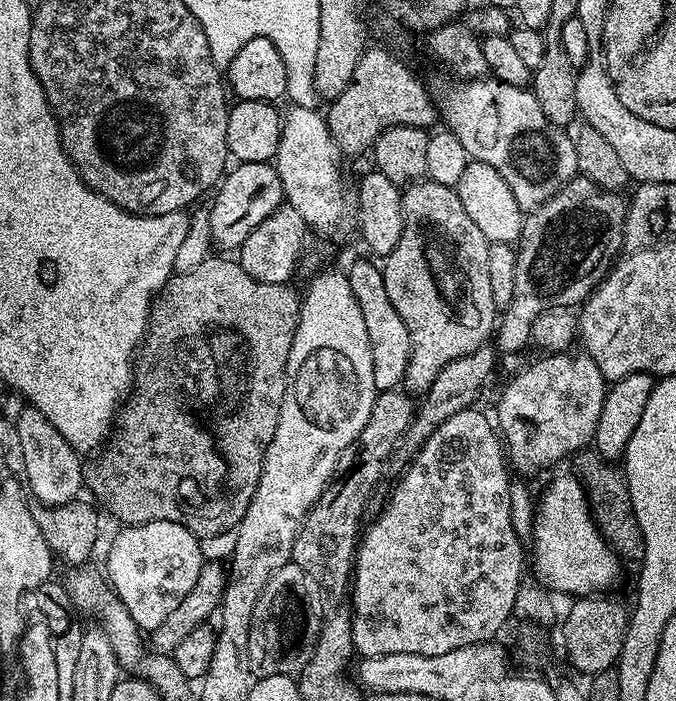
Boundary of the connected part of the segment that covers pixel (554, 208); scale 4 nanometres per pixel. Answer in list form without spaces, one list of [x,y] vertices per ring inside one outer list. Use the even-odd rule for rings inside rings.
[[[579,174],[572,177],[570,182],[566,182],[560,189],[552,195],[546,202],[542,202],[537,208],[531,209],[523,217],[523,224],[521,226],[521,234],[518,243],[515,245],[516,250],[516,269],[514,270],[514,298],[510,298],[508,307],[503,309],[502,315],[498,320],[498,327],[494,332],[494,344],[501,353],[516,352],[519,348],[529,347],[532,339],[532,323],[534,318],[547,308],[571,308],[575,309],[577,306],[583,305],[584,301],[592,294],[592,289],[596,287],[598,278],[607,276],[608,269],[612,267],[614,261],[621,255],[624,248],[624,210],[626,207],[626,200],[620,192],[611,192],[602,186],[598,186],[594,182],[590,182],[590,178],[581,176]]]

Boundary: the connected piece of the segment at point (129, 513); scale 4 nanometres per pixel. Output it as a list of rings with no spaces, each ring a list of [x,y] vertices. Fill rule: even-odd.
[[[220,254],[209,255],[208,259],[198,262],[194,270],[176,272],[158,293],[152,306],[152,313],[148,316],[147,333],[134,361],[132,390],[114,421],[114,431],[106,447],[95,457],[97,460],[92,465],[90,463],[87,465],[87,491],[92,491],[98,499],[104,500],[109,514],[114,519],[121,520],[119,522],[121,525],[131,526],[165,520],[186,526],[186,530],[193,532],[197,538],[220,536],[223,532],[231,533],[242,522],[246,514],[246,506],[250,506],[250,498],[258,486],[266,450],[278,426],[282,394],[286,390],[286,362],[290,358],[290,346],[294,342],[294,334],[298,326],[301,297],[298,292],[296,296],[295,290],[288,284],[258,282],[250,278],[250,274],[246,274],[246,270],[242,270],[242,266],[235,259],[223,260],[216,255]]]

